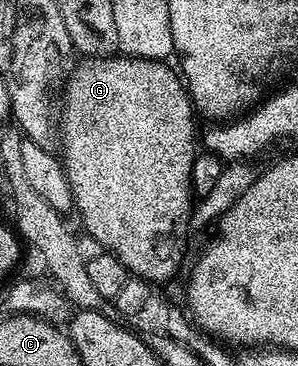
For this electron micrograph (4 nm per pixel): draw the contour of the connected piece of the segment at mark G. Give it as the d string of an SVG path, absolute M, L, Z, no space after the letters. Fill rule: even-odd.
M114 53L104 58L84 58L83 64L76 66L70 72L66 80L67 92L63 95L63 119L61 115L61 143L63 139L63 151L61 150L61 162L67 180L71 186L71 201L74 210L79 210L79 219L83 227L100 243L104 252L116 255L125 265L125 269L136 279L144 279L145 282L158 285L167 283L179 271L183 263L183 242L187 239L187 231L191 227L193 214L193 188L191 186L191 174L197 154L197 131L195 135L195 119L197 112L192 104L191 96L187 93L184 80L177 74L174 66L158 59L134 59L132 55Z

